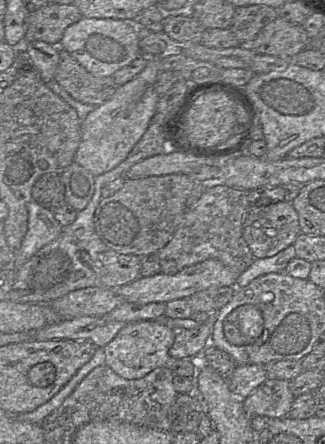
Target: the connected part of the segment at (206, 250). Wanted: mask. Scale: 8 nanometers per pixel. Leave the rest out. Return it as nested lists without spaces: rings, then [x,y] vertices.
[[[223,183],[208,185],[185,211],[172,239],[158,253],[161,271],[173,275],[207,259],[217,259],[235,274],[243,273],[255,260],[242,235],[248,193]]]

